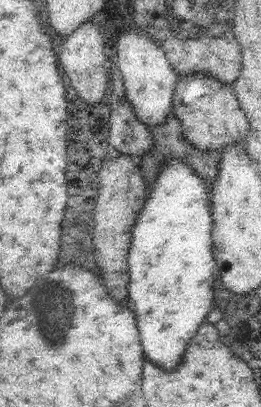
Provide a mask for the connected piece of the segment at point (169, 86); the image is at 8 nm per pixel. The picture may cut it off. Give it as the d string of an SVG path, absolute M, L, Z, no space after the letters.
M135 24L115 34L113 47L116 48L114 58L121 72L123 95L133 105L136 117L150 130L164 124L168 115L173 113L173 93L179 80L166 52Z

